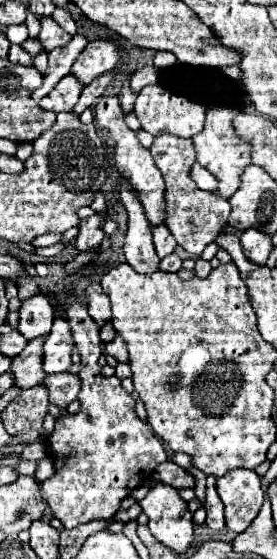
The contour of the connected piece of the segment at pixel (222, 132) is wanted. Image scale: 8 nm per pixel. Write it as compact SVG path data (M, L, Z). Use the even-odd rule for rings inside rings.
M211 105L211 107L207 107L205 127L201 133L197 133L193 137L197 161L219 179L219 187L215 189L215 193L221 197L227 197L227 199L235 193L235 189L239 189L241 173L243 173L245 165L251 163L251 145L247 145L247 141L237 137L235 127L233 127L233 119L239 113L241 113L241 109L233 107L233 105Z

